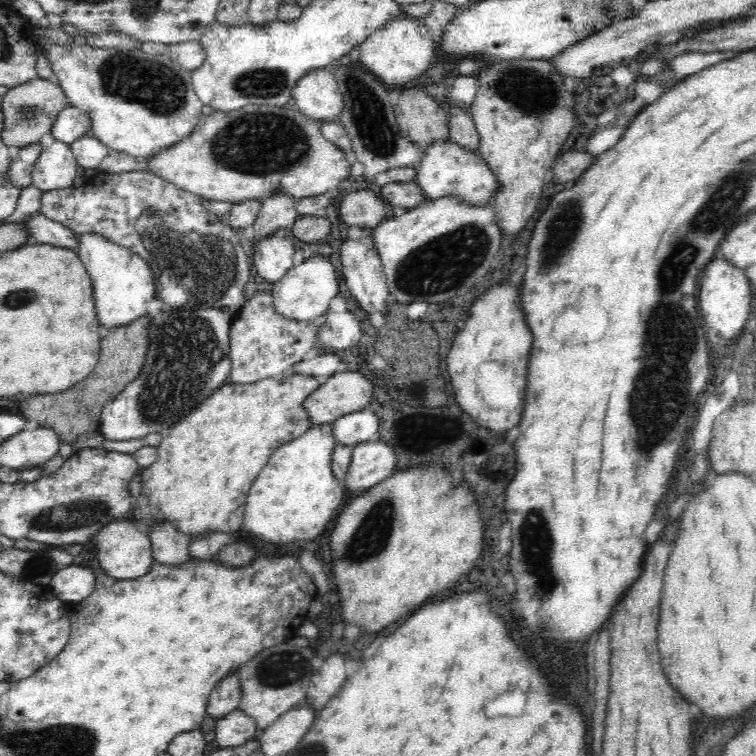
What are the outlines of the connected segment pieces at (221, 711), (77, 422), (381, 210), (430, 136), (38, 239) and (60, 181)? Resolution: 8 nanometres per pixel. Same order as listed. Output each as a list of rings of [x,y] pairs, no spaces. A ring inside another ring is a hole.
[[[237,673],[228,675],[209,694],[206,704],[206,717],[217,721],[229,712],[236,710],[240,702],[240,681]]]
[[[143,315],[129,324],[104,332],[99,362],[91,374],[64,392],[27,397],[26,410],[24,402],[20,404],[22,416],[26,421],[36,420],[40,427],[54,430],[62,443],[71,446],[82,435],[98,432],[103,406],[114,400],[139,375],[143,364],[146,364],[149,320],[147,315]]]
[[[361,186],[342,199],[337,212],[348,226],[372,230],[386,216],[384,203],[377,193]]]
[[[411,86],[406,92],[399,93],[396,106],[394,106],[394,118],[400,132],[408,137],[413,143],[423,148],[423,152],[434,140],[446,140],[448,134],[448,119],[446,112],[434,99],[428,96],[425,89]]]
[[[39,211],[27,216],[27,219],[21,223],[28,236],[38,244],[63,246],[70,250],[76,249],[76,233],[63,224],[46,218]]]
[[[55,141],[41,149],[31,175],[32,186],[49,191],[77,185],[81,170],[69,145]]]

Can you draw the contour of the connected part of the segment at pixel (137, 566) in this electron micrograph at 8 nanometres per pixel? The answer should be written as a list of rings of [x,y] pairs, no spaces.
[[[121,517],[112,520],[106,526],[102,526],[93,536],[90,536],[100,567],[108,576],[116,580],[128,580],[138,578],[150,572],[150,562],[152,562],[152,547],[150,539],[144,530],[132,523],[131,518]]]

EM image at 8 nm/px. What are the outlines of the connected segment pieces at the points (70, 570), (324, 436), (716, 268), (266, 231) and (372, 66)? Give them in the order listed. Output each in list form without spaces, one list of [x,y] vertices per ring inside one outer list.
[[[72,564],[61,568],[48,585],[53,594],[66,604],[80,602],[95,589],[95,574],[90,568]]]
[[[334,423],[312,425],[300,438],[283,444],[272,453],[251,484],[248,498],[245,498],[246,508],[242,526],[246,528],[250,538],[266,540],[274,544],[292,544],[292,542],[312,540],[326,528],[334,510],[342,504],[345,493],[344,484],[335,477],[331,465],[332,453],[337,444],[334,436]]]
[[[714,260],[705,266],[706,270],[701,272],[698,284],[698,296],[697,304],[700,315],[703,317],[703,322],[708,324],[708,328],[716,330],[719,336],[722,336],[724,340],[728,338],[734,338],[742,332],[748,316],[750,316],[750,304],[753,301],[753,287],[750,284],[748,278],[744,275],[744,271],[741,268],[736,267],[727,260]]]
[[[274,191],[273,196],[268,196],[261,201],[261,207],[253,222],[255,237],[253,240],[260,240],[262,236],[270,236],[276,230],[293,224],[297,210],[296,200],[283,191]]]
[[[396,16],[388,20],[384,26],[372,32],[368,39],[359,45],[359,64],[364,64],[366,70],[382,84],[390,86],[406,86],[412,80],[420,78],[424,70],[430,66],[434,58],[433,30],[428,28],[421,19],[405,16]]]

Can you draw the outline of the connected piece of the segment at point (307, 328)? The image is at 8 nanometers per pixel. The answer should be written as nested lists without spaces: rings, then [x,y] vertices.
[[[256,292],[245,300],[241,310],[234,314],[233,324],[228,332],[230,372],[228,381],[234,384],[252,384],[258,380],[277,378],[290,368],[304,361],[304,356],[316,346],[318,329],[325,325],[324,318],[314,321],[294,321],[278,315],[274,307],[272,292]]]

